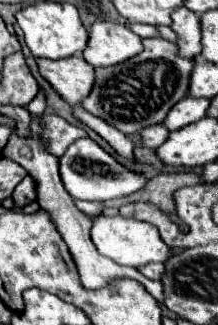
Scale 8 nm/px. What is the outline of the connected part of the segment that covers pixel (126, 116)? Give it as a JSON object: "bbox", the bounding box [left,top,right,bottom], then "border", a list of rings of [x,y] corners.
{"bbox":[81,37,197,133],"border":[[[163,37],[143,41],[143,53],[115,67],[95,69],[95,85],[91,95],[81,103],[89,113],[105,119],[123,133],[135,133],[149,125],[161,123],[169,109],[189,93],[189,73],[197,61],[189,61],[177,53],[177,45]]]}

